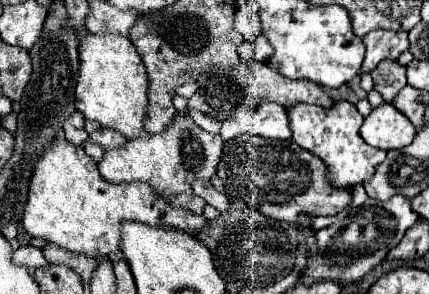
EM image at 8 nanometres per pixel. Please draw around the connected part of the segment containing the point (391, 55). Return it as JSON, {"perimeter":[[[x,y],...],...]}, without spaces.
{"perimeter":[[[373,30],[363,38],[363,44],[367,48],[365,60],[361,64],[359,74],[367,74],[381,60],[397,60],[401,52],[409,48],[407,32],[391,32],[391,30]]]}

